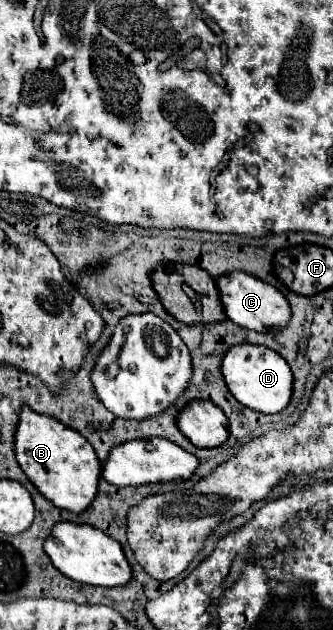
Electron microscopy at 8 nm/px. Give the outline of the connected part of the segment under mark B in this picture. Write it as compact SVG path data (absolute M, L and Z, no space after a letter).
M24 406L16 428L16 460L30 482L56 506L82 514L98 494L102 464L92 444L76 430L56 422L50 416L36 414Z

